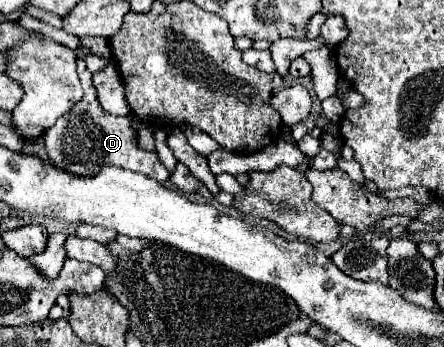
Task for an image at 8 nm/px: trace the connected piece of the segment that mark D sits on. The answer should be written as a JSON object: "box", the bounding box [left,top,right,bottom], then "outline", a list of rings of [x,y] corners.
{"box":[44,58,166,182],"outline":[[[78,58],[78,76],[84,88],[84,98],[70,112],[66,112],[66,116],[58,118],[56,124],[44,134],[46,152],[52,164],[56,164],[58,168],[66,168],[68,172],[78,176],[94,176],[100,172],[102,166],[118,166],[132,172],[140,172],[156,182],[164,182],[166,180],[164,164],[154,162],[150,166],[150,158],[156,158],[156,154],[142,152],[138,148],[138,144],[134,142],[134,130],[130,128],[130,120],[120,116],[110,116],[98,104],[98,96],[92,84],[92,74],[82,58]]]}

